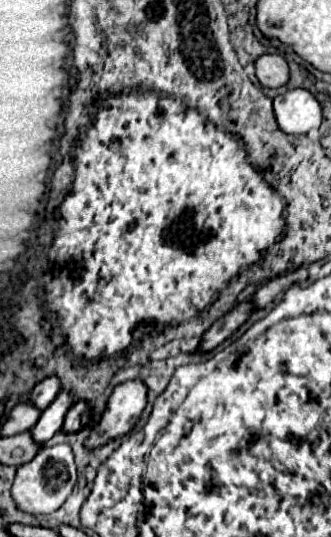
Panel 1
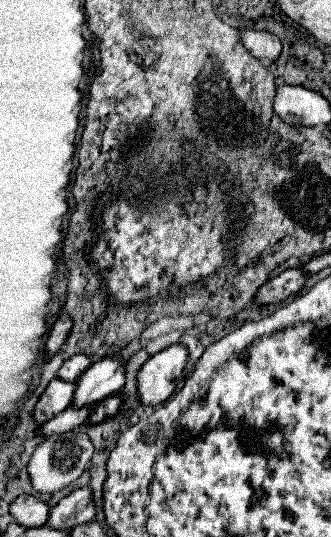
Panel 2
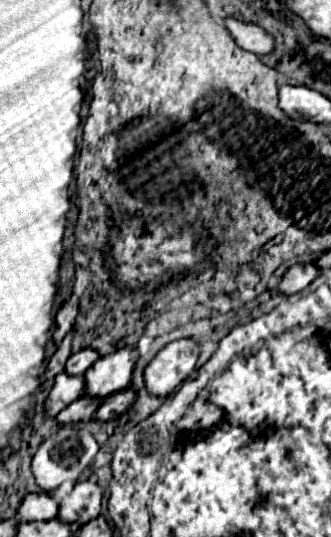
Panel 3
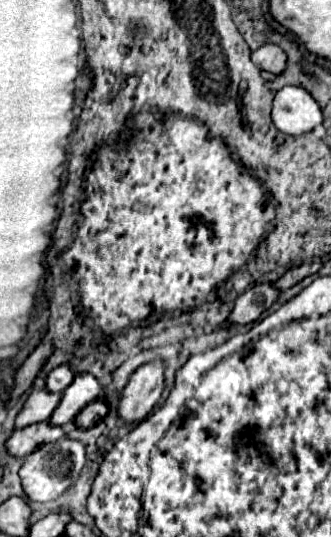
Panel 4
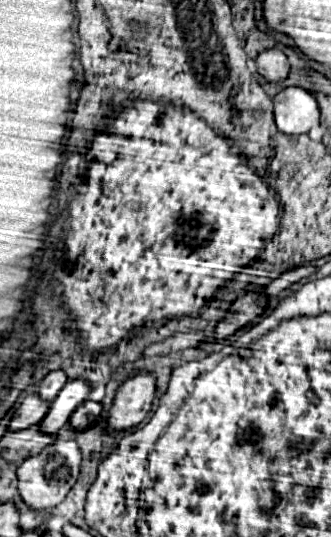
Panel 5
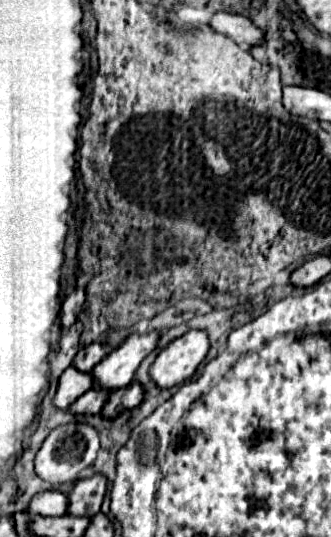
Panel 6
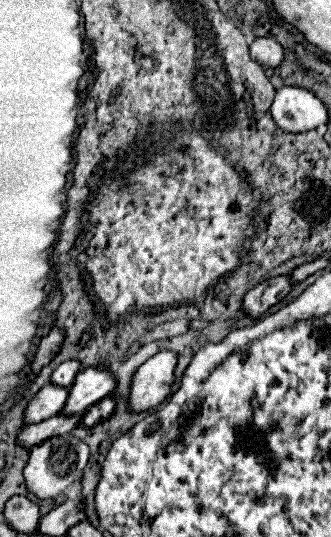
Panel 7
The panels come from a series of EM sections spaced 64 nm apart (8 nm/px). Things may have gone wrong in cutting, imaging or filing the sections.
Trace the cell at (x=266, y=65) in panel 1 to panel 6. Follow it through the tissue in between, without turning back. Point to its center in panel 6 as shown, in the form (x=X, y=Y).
(x=242, y=30)

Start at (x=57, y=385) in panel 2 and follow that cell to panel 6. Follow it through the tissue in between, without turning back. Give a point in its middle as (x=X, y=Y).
(x=73, y=384)

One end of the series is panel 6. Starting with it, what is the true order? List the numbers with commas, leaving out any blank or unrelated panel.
6, 3, 2, 7, 4, 5, 1

